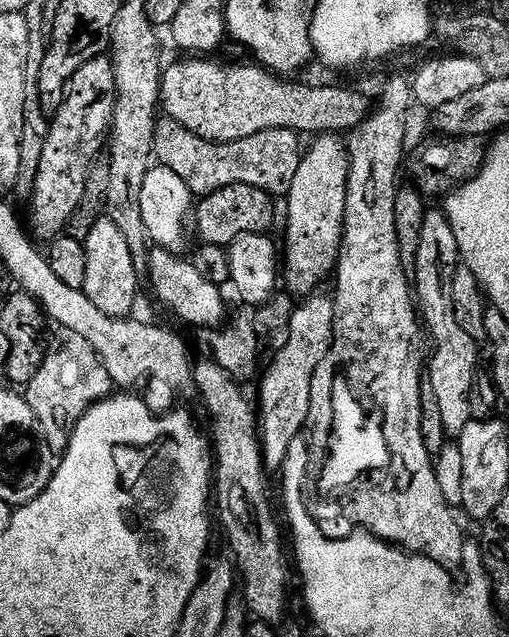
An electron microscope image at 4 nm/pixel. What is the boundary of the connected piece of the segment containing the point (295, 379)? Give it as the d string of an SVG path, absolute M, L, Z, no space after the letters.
M322 292L315 293L307 297L306 302L295 305L293 314L290 315L290 329L284 335L286 343L282 346L282 351L274 358L274 363L270 367L265 367L261 375L260 383L262 387L258 390L256 397L256 413L258 416L258 429L260 431L260 443L262 451L262 465L267 471L281 471L284 460L288 456L288 444L299 437L307 429L308 412L312 409L310 401L312 400L312 380L318 376L318 370L323 362L327 361L328 355L332 350L334 341L334 299L322 295Z

